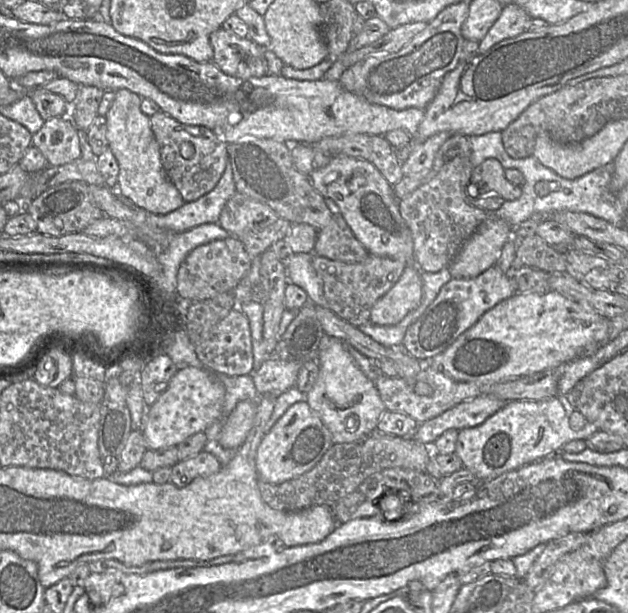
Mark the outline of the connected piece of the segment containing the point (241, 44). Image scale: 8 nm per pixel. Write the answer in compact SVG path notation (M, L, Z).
M222 27L210 34L212 62L227 75L249 79L268 73L264 48L248 37L239 38Z

